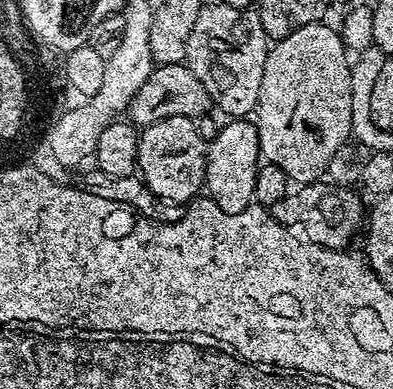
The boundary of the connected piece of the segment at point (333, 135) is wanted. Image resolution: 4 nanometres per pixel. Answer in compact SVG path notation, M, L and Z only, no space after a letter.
M323 22L305 24L305 28L297 28L297 32L278 39L268 49L267 59L265 60L265 76L261 76L261 92L259 93L259 104L257 107L257 115L259 114L259 118L257 117L259 153L266 161L277 164L277 168L281 168L281 172L285 172L288 179L295 184L320 181L327 173L329 160L333 160L333 152L337 152L337 148L348 145L349 139L352 137L350 126L350 120L352 119L352 93L350 91L350 70L352 63L349 61L349 50L340 37L340 31L335 26L333 28L327 25Z

